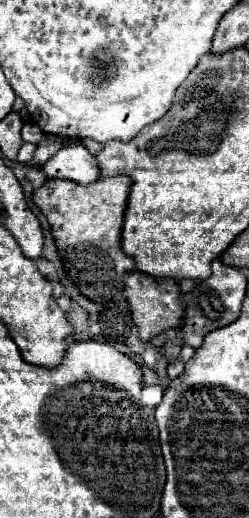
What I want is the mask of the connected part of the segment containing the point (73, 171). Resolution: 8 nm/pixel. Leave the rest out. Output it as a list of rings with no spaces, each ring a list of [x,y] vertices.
[[[84,145],[62,147],[50,161],[42,165],[42,171],[54,179],[70,179],[82,185],[88,185],[100,177],[100,165],[94,155],[88,155]]]

